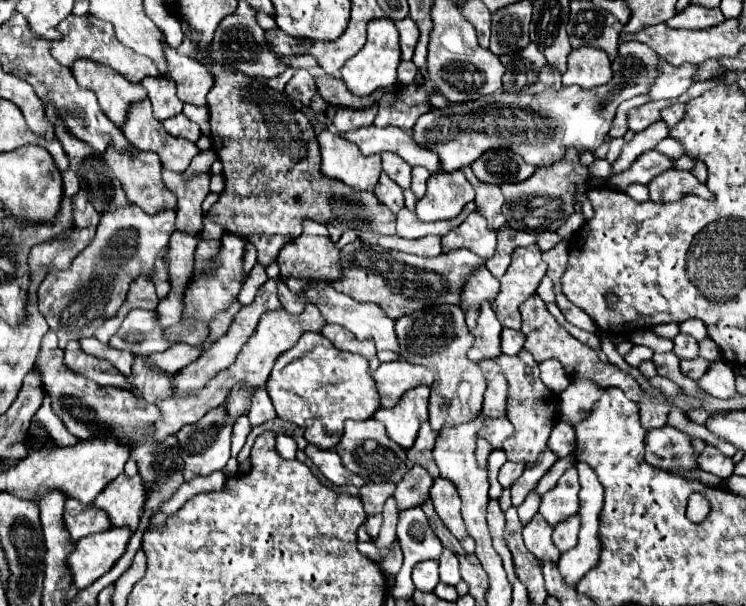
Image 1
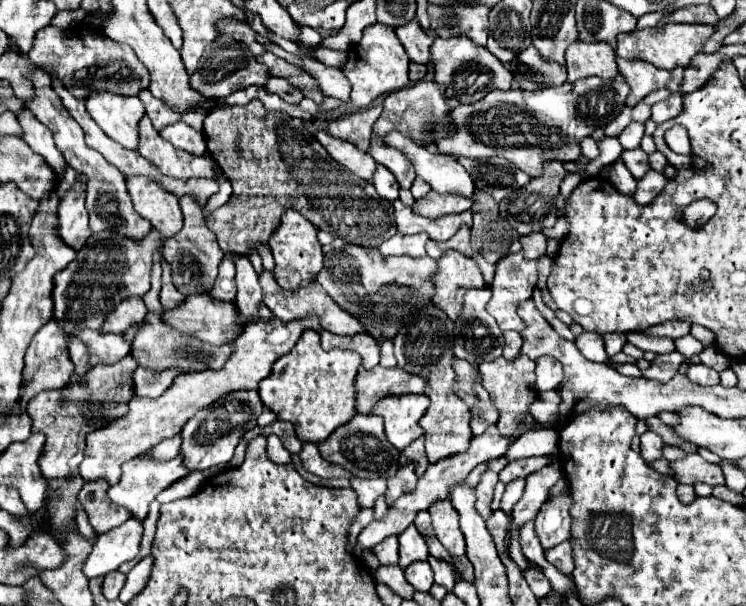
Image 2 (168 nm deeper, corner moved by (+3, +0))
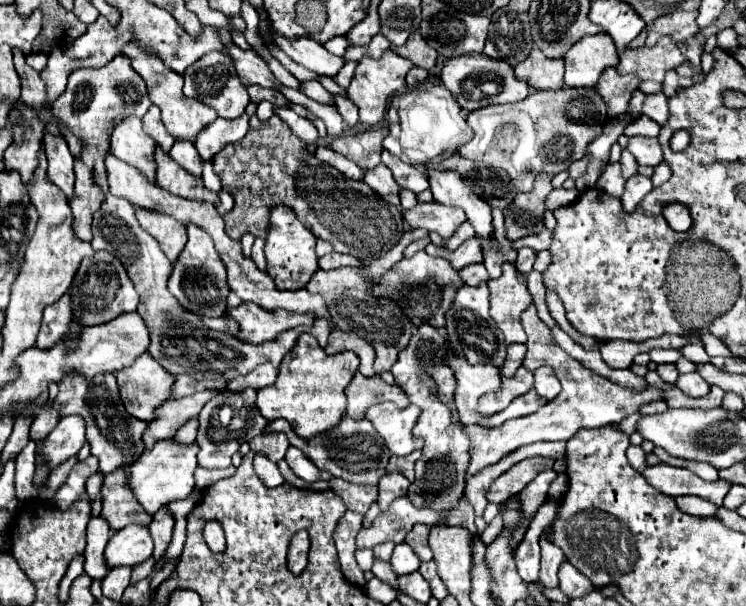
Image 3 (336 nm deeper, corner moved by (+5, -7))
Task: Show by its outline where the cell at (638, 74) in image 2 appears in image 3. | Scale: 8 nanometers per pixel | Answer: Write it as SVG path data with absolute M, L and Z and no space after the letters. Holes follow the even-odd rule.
M606 68L600 76L596 90L608 102L608 116L620 116L628 110L628 102L634 90L638 90L640 80L634 74L618 74L616 68Z

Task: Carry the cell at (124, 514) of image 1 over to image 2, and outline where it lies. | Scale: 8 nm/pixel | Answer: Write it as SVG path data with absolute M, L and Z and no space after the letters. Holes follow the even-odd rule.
M140 455L136 459L130 459L128 463L122 465L122 477L116 485L110 487L108 497L112 499L112 503L116 505L124 505L126 509L130 509L134 513L134 517L138 519L146 519L148 511L150 511L150 503L156 499L156 495L160 491L164 491L166 487L170 487L172 483L184 479L190 471L184 467L182 463L182 455L170 459L170 461L154 461L148 455Z

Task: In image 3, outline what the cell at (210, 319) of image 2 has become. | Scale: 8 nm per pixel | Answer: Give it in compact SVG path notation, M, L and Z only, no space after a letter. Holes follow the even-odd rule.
M242 302L238 308L228 308L222 318L236 320L236 340L246 344L262 344L274 340L284 330L296 328L300 324L310 326L314 322L312 314L292 314L286 310L268 312L252 302Z

